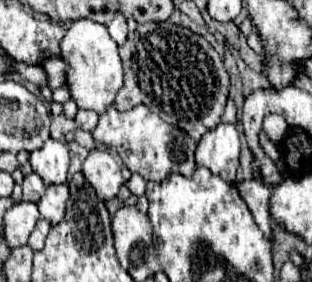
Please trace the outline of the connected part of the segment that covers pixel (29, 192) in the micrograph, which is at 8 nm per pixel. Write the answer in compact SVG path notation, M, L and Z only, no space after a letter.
M32 172L28 176L24 176L24 184L22 184L22 200L28 200L28 202L38 202L42 198L42 192L46 190L42 178Z

